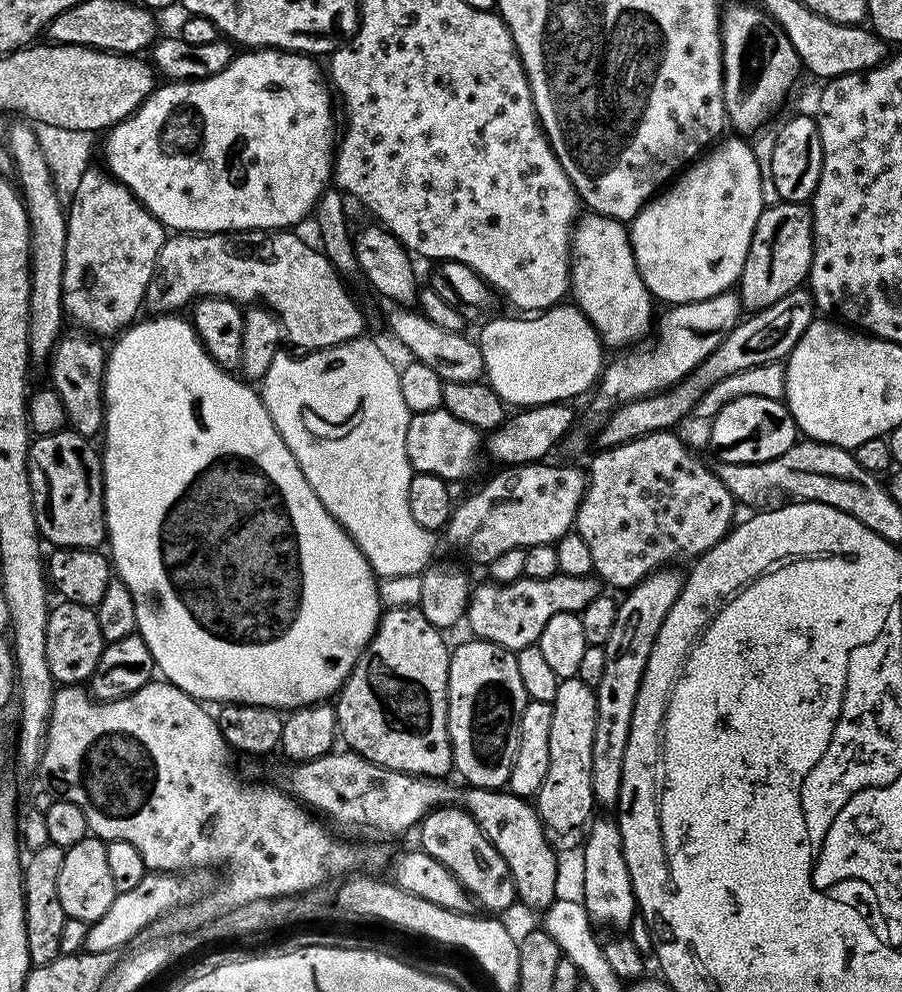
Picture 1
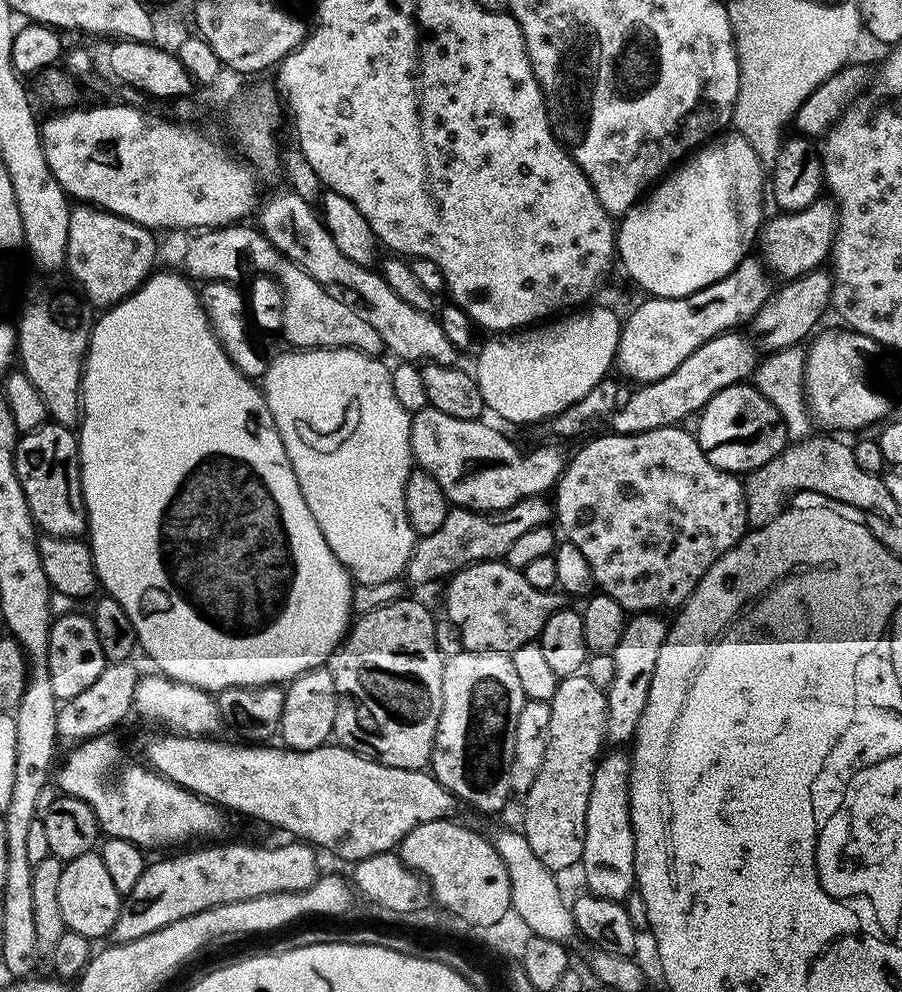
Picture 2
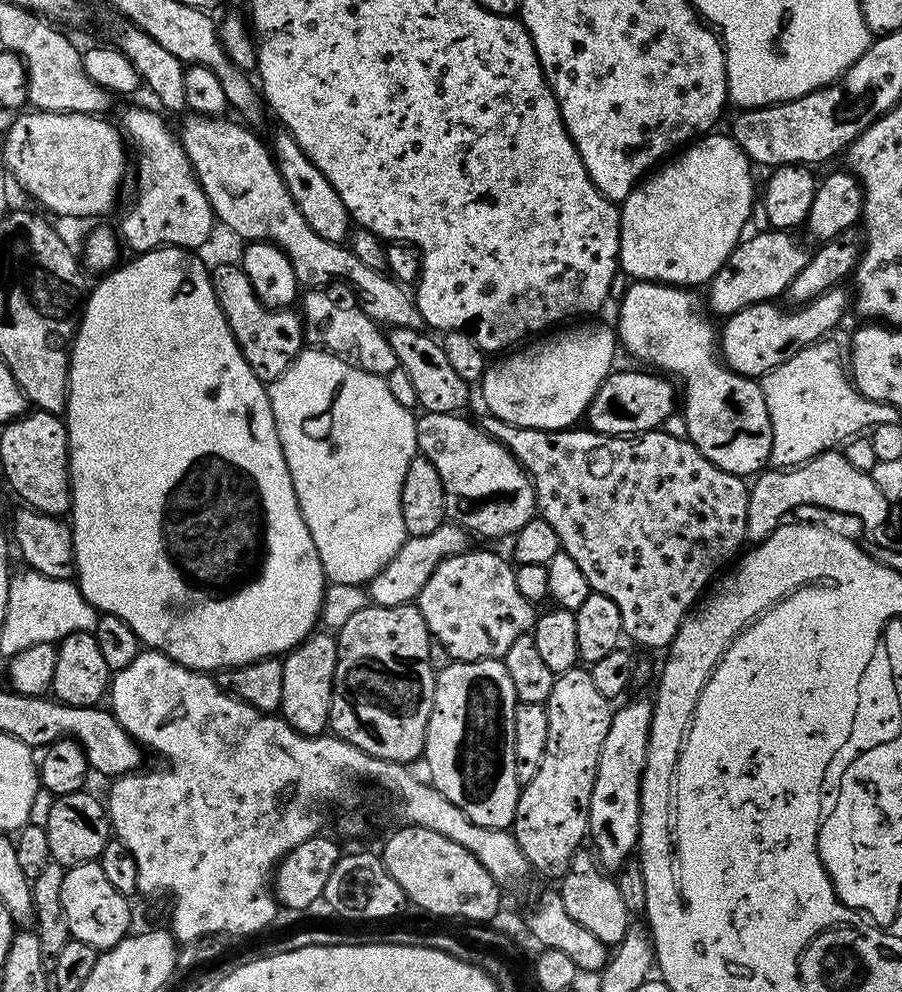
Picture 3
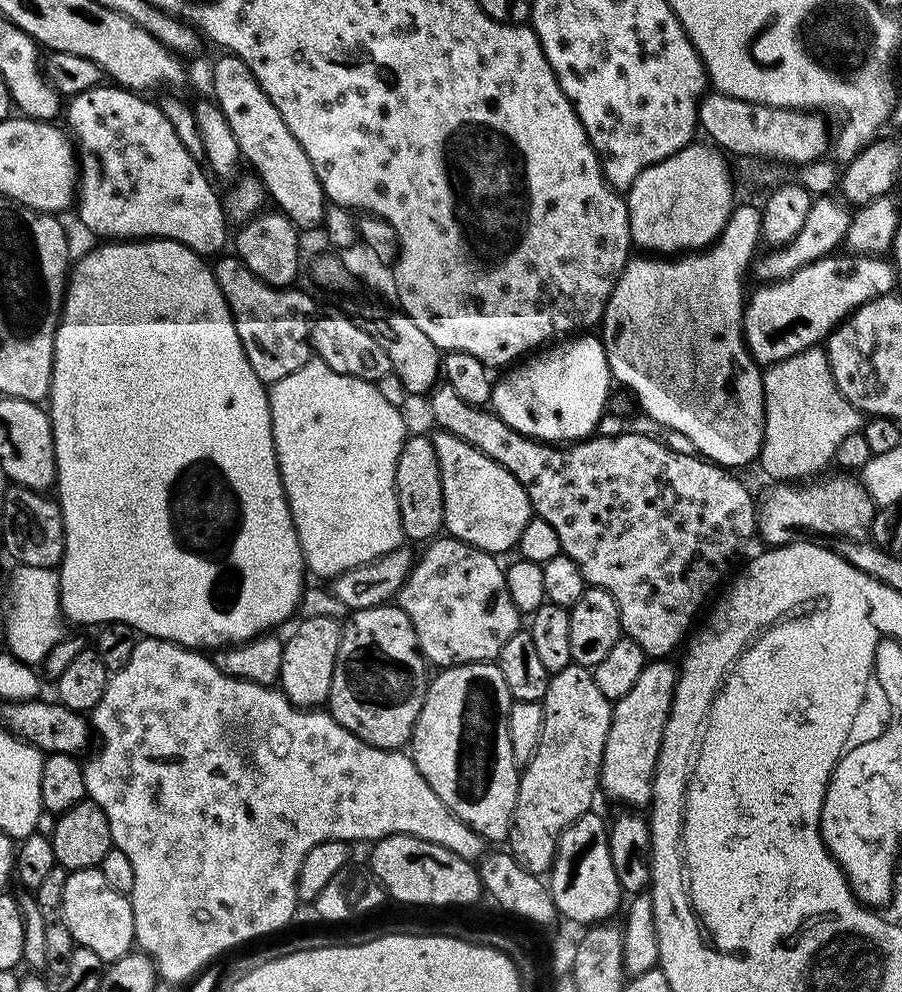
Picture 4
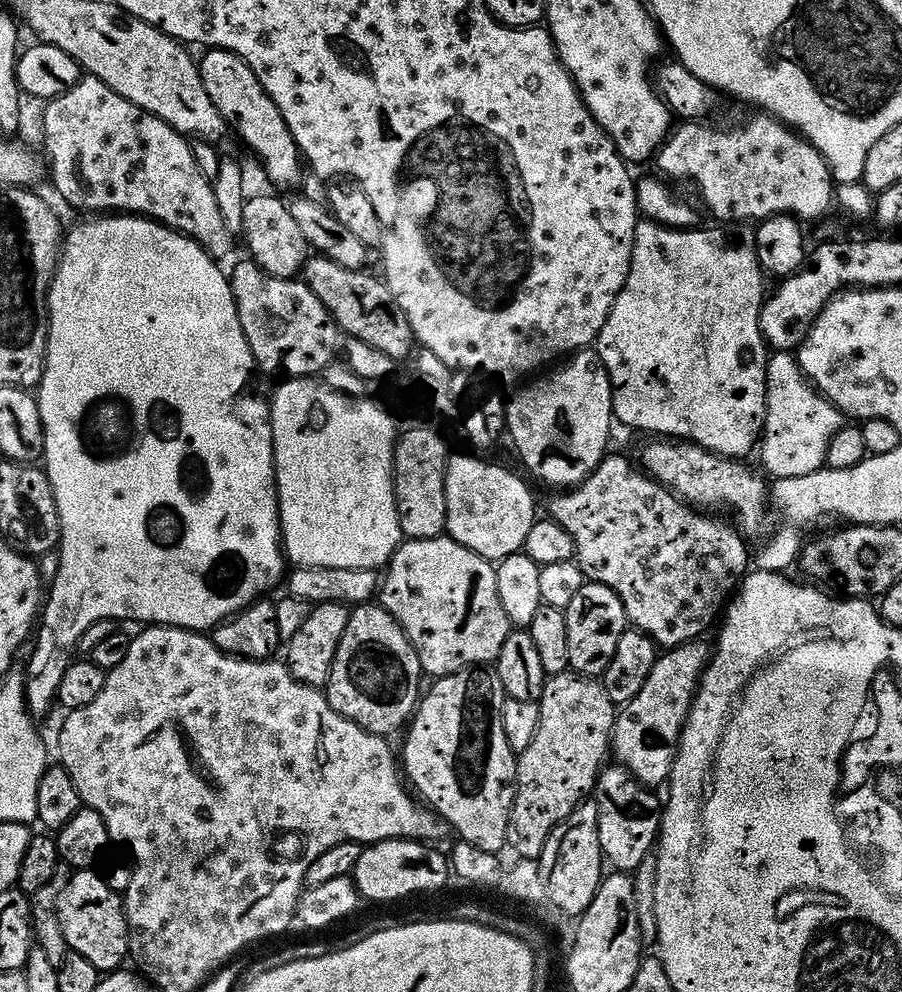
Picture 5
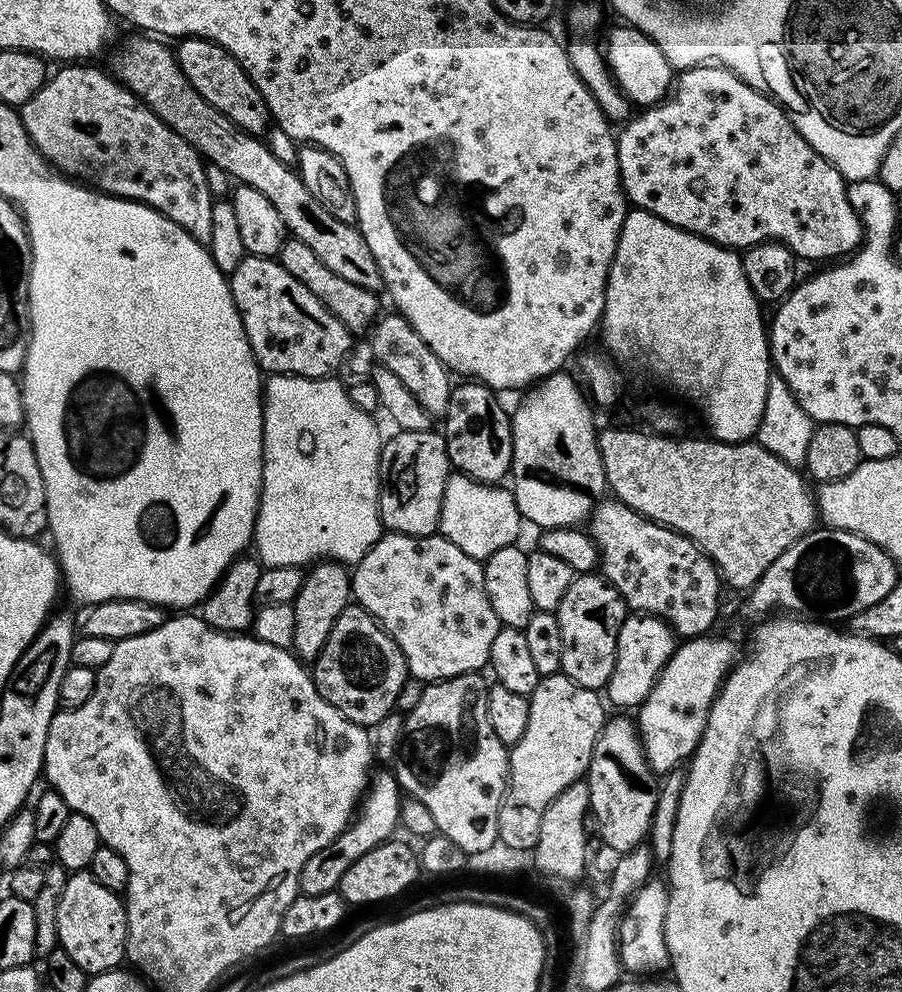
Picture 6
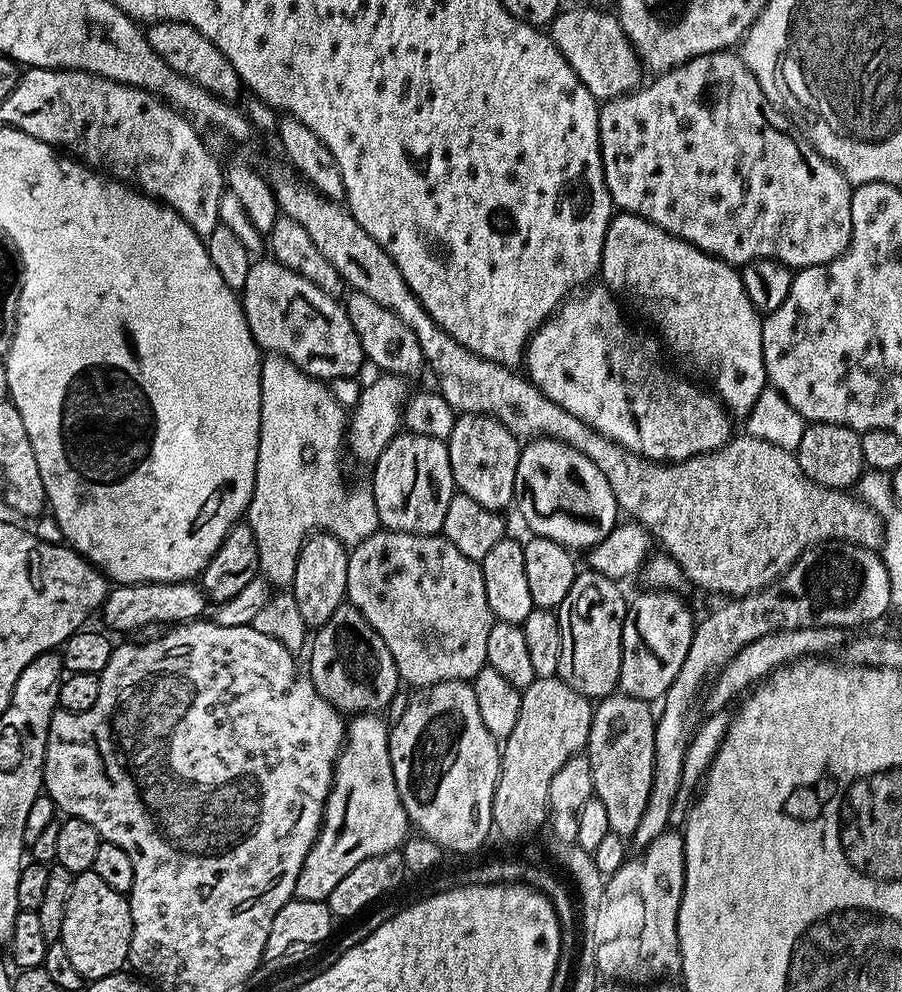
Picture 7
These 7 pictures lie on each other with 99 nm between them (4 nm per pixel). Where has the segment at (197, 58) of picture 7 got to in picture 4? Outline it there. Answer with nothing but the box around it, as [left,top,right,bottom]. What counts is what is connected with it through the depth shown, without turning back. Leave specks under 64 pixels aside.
[211,55,326,229]

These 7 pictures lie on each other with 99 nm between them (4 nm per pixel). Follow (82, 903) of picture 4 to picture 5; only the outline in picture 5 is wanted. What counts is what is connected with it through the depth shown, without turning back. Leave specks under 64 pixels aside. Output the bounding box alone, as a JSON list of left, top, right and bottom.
[56,870,130,974]

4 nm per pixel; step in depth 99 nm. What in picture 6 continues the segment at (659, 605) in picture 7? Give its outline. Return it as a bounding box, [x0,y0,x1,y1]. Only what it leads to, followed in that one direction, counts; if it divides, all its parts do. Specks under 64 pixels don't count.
[606,615,674,710]

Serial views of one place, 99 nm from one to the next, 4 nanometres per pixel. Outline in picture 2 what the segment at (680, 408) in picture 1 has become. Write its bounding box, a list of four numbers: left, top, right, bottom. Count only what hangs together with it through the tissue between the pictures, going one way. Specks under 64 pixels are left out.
[750,267,832,354]

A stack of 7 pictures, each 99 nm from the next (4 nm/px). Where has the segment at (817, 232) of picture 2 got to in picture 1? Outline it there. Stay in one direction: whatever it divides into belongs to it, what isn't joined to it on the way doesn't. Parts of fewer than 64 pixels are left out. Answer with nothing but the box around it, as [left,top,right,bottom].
[738,204,814,310]

